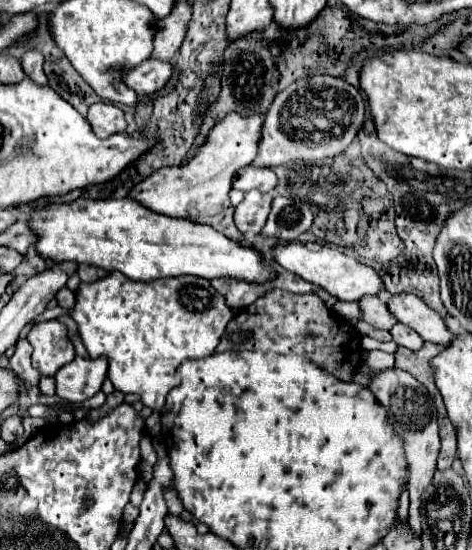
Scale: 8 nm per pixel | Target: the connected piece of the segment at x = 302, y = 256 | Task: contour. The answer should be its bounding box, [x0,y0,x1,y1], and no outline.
[273,242,383,302]

